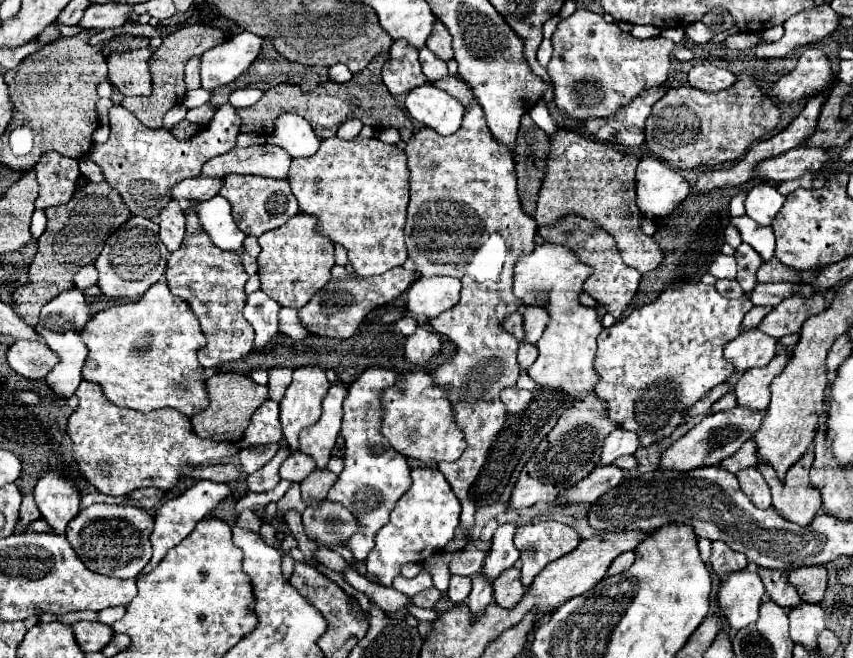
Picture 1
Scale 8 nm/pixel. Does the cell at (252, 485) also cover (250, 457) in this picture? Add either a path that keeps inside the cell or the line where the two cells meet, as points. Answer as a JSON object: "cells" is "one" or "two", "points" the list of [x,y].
{"cells":"two","points":[[247,476],[256,473],[261,467],[270,463],[271,459],[278,453],[279,447],[281,447],[280,443]]}

